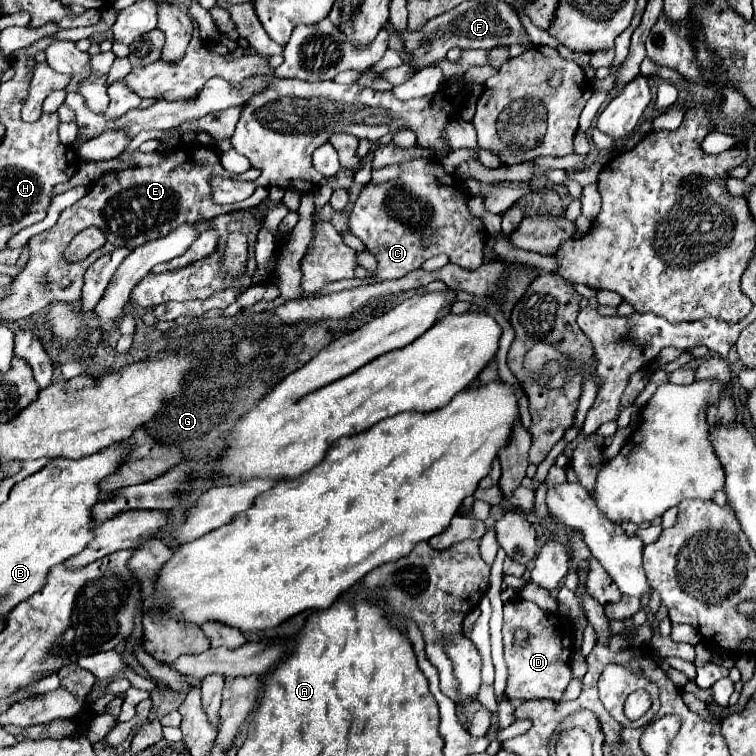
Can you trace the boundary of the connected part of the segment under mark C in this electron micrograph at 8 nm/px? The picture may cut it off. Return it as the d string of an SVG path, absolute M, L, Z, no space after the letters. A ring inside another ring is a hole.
M411 160L411 162L403 162L401 164L403 172L397 178L397 182L387 182L387 184L367 184L355 206L353 212L349 214L349 230L365 244L365 248L377 258L377 270L369 272L363 278L363 284L375 284L375 282L383 282L383 280L395 280L395 278L403 278L405 274L417 270L423 266L425 260L429 260L431 256L437 254L447 254L449 260L453 264L459 264L463 268L477 268L483 264L483 246L485 246L485 226L479 218L475 218L469 210L467 210L467 198L469 192L465 194L465 188L461 186L461 182L455 176L445 174L443 166L439 164L439 160ZM433 232L437 232L433 244L423 250L419 248L421 238L431 236Z

